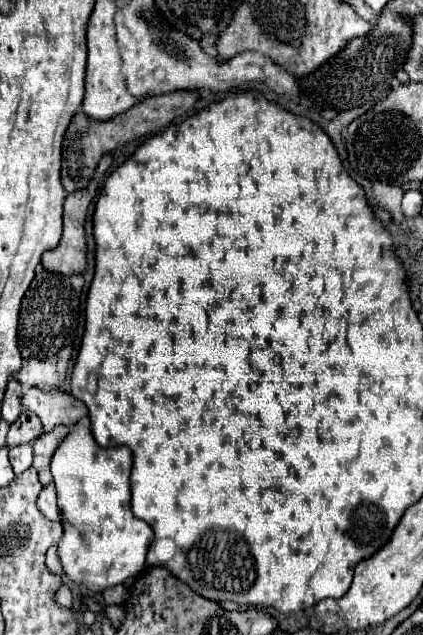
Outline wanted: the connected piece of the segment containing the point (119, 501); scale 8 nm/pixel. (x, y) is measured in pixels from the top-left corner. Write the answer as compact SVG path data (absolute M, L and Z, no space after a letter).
M76 423L62 445L52 457L52 477L56 483L57 504L62 515L62 539L58 543L58 557L62 561L64 573L74 581L86 585L90 591L106 591L108 587L124 583L144 569L146 553L154 541L152 527L138 519L130 509L130 471L132 471L132 451L124 445L120 447L100 447L94 441L90 427Z

